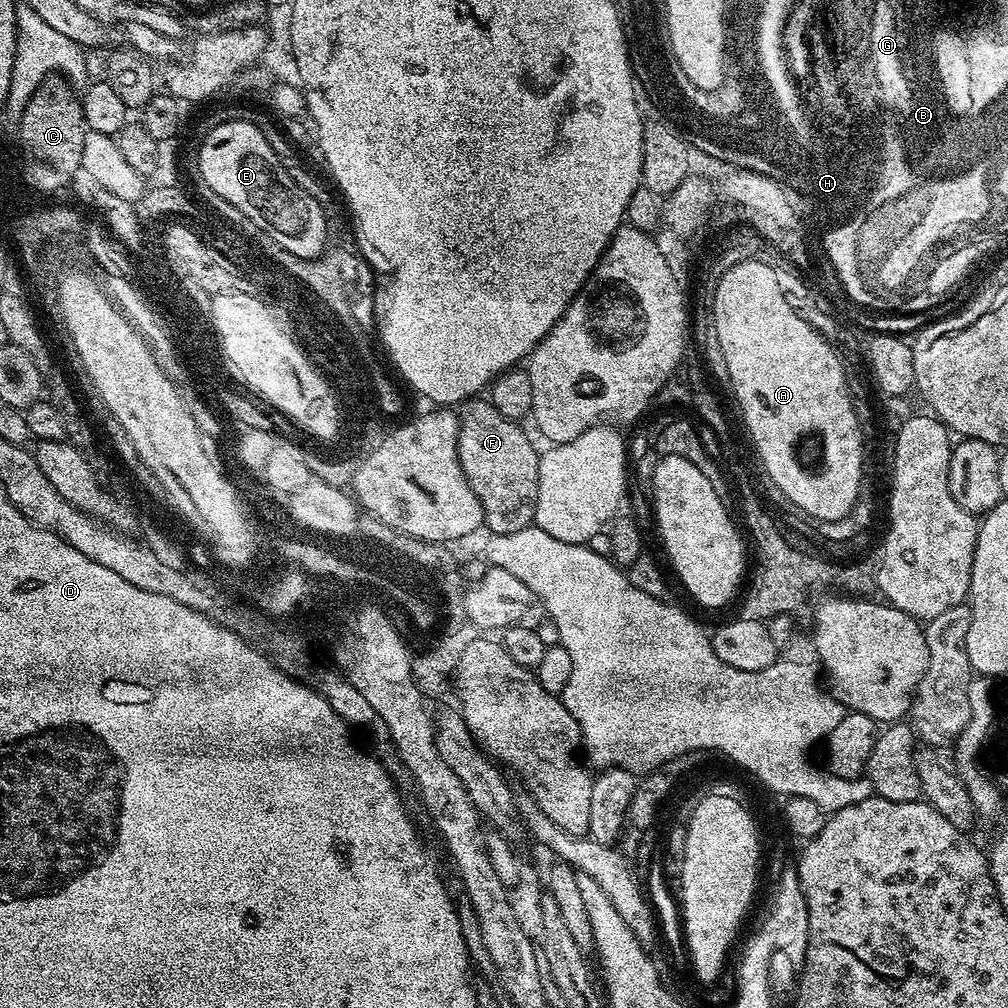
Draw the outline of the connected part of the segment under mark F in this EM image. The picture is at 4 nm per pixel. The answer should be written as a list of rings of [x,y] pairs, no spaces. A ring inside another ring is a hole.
[[[469,398],[459,405],[460,429],[458,430],[458,462],[470,490],[478,498],[484,515],[483,527],[489,528],[493,537],[498,534],[514,534],[525,531],[535,521],[536,503],[538,502],[538,466],[540,452],[532,445],[532,440],[520,429],[515,420],[506,418],[494,410],[491,399]]]

